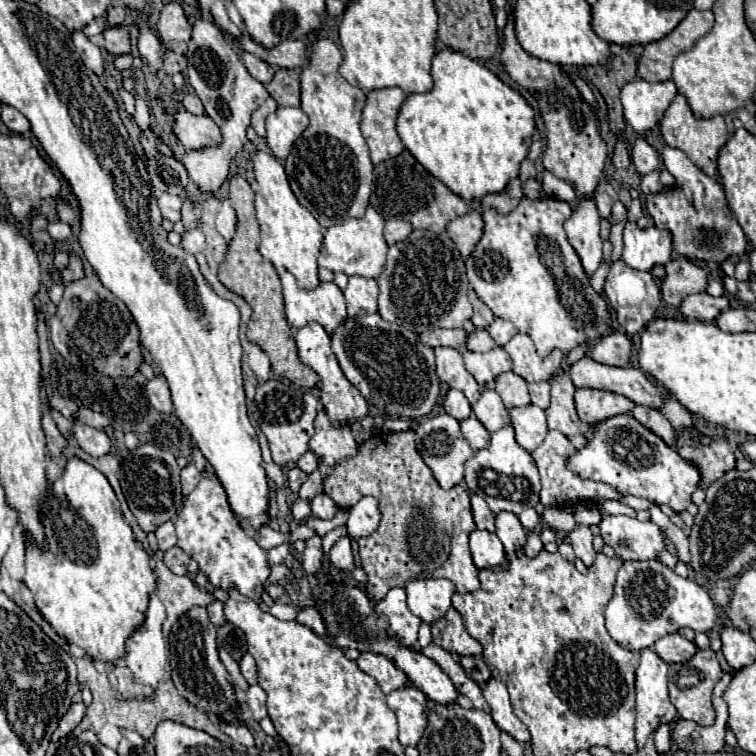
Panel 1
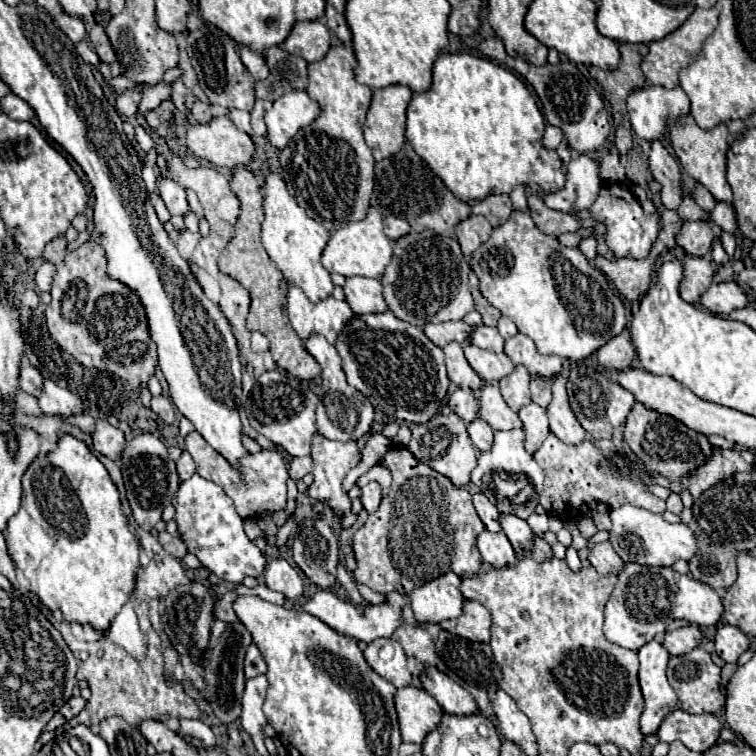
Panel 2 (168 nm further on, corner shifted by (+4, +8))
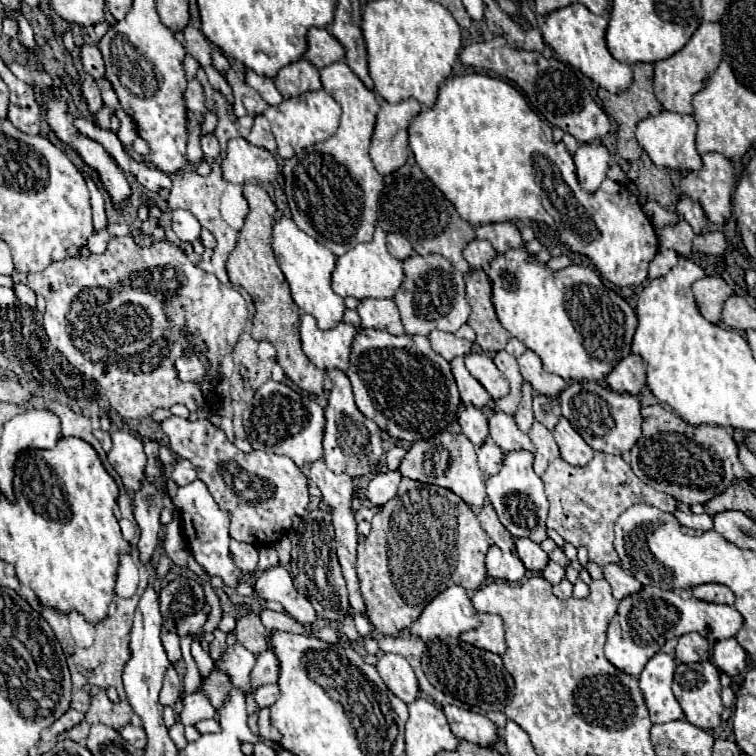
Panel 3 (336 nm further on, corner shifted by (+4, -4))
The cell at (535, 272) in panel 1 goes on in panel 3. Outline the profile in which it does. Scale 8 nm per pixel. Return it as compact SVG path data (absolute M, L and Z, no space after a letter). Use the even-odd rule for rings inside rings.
M524 248L508 250L504 254L498 254L490 264L488 276L492 280L492 300L500 324L526 348L540 356L546 372L554 372L564 380L578 382L604 380L612 372L614 364L630 354L632 336L638 324L636 312L624 298L620 298L616 292L602 284L596 270L570 264L564 270L552 272L544 264L528 262L530 256L532 254L528 254Z

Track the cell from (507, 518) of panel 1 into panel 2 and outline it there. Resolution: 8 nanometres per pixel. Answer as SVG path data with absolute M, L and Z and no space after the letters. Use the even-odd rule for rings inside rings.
M500 514L500 526L502 526L502 532L508 536L510 544L514 546L514 550L522 556L530 554L530 548L532 548L532 530L530 526L526 524L526 520L514 516L514 514Z

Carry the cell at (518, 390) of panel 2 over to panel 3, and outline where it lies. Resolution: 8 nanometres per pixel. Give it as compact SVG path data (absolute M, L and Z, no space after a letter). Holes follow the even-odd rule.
M528 382L522 386L522 394L524 396L522 396L522 402L520 402L520 408L518 408L514 420L516 420L516 424L518 424L518 428L522 432L528 432L530 426L534 424L534 414L532 414L532 396L534 396L534 390L532 390L532 386Z

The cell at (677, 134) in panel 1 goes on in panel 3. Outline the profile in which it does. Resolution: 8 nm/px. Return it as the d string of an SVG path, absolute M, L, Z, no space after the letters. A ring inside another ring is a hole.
M716 152L704 154L702 162L702 170L682 174L680 190L700 202L710 222L726 224L732 212L732 190L736 186L734 166Z

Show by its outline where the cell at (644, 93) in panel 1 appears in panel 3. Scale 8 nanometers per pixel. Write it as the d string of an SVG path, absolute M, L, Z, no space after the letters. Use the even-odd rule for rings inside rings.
M660 112L658 116L650 116L638 124L636 138L640 146L646 150L650 160L656 166L674 170L674 172L694 172L702 168L702 158L696 152L696 120L688 114L676 114L676 112Z

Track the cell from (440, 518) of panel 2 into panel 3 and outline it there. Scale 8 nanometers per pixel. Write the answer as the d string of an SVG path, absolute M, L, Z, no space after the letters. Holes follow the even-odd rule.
M402 478L398 494L372 518L372 532L368 538L360 540L358 546L358 578L368 606L368 618L374 628L384 636L400 634L402 630L410 630L410 624L418 620L426 604L444 592L444 588L458 584L470 592L478 590L486 578L486 566L482 560L490 546L490 536L482 530L476 514L462 498L446 488Z

